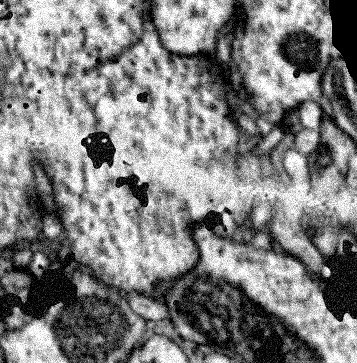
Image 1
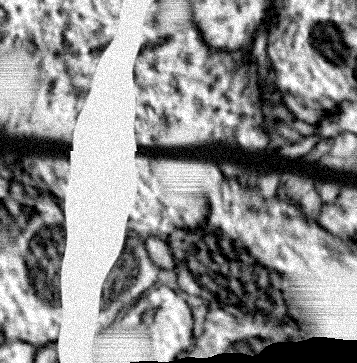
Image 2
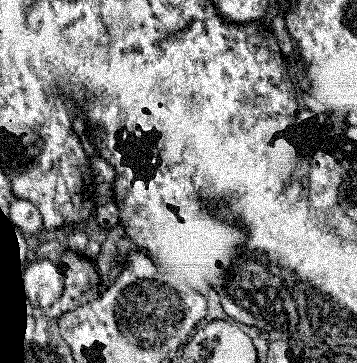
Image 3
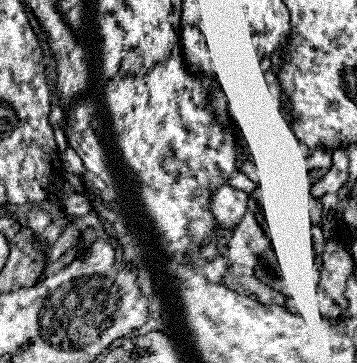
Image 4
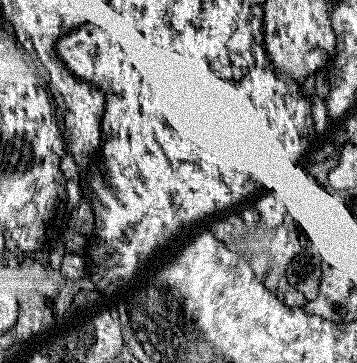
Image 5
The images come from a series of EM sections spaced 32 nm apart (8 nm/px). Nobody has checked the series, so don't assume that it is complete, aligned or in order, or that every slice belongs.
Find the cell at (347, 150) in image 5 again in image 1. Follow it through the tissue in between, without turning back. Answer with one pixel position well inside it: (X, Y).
(307, 141)

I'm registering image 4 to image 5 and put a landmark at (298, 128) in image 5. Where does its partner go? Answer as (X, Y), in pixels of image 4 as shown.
(206, 119)

